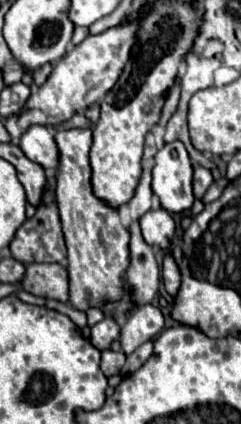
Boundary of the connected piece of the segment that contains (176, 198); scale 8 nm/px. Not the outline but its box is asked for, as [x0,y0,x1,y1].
[152,141,193,213]

